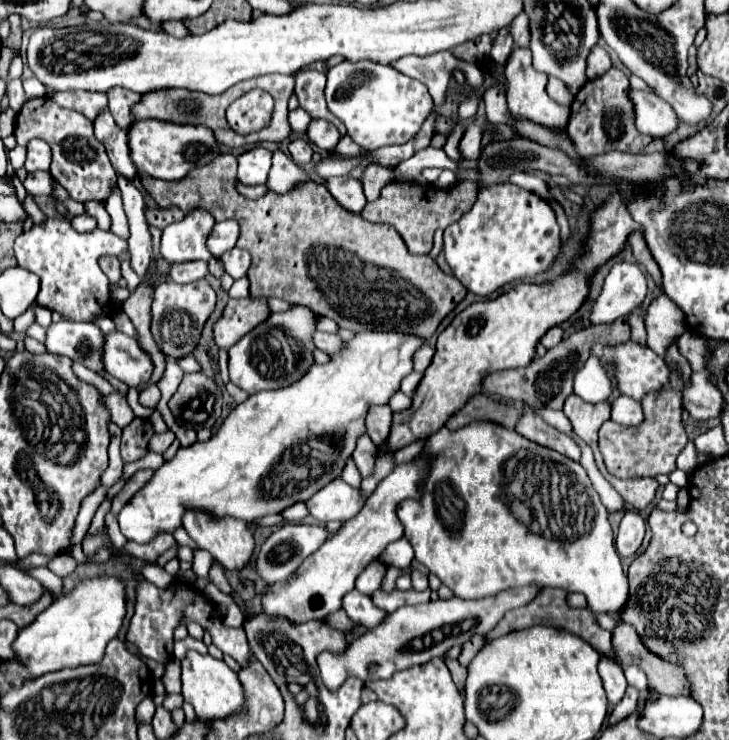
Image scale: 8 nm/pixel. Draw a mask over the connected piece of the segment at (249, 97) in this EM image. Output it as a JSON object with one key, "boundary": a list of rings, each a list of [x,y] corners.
{"boundary":[[[254,89],[236,99],[228,111],[226,119],[234,131],[240,135],[260,131],[266,123],[270,123],[270,113],[272,113],[272,97],[268,91]]]}

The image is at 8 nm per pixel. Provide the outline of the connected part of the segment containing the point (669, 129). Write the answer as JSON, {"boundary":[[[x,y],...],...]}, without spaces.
{"boundary":[[[630,91],[630,99],[636,109],[636,129],[652,139],[664,139],[678,129],[678,117],[674,109],[650,91]]]}

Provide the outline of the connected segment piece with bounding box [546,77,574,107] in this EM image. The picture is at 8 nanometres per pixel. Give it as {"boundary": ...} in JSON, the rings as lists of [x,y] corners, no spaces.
{"boundary":[[[550,77],[548,79],[548,87],[546,87],[546,91],[548,91],[548,95],[556,101],[556,103],[562,103],[562,105],[570,105],[572,103],[572,95],[570,95],[570,91],[568,91],[568,87],[564,85],[564,81],[560,81],[558,77]]]}

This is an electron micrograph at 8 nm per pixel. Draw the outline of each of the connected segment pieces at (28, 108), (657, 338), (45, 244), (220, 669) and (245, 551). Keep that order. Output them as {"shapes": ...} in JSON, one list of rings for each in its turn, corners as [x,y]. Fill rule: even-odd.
{"shapes":[[[[50,97],[28,99],[16,117],[14,137],[18,145],[26,145],[30,139],[42,137],[52,147],[52,175],[70,193],[72,199],[80,203],[86,199],[108,199],[110,187],[116,183],[116,173],[106,155],[106,149],[94,137],[92,121],[82,113],[64,109]]],[[[658,295],[650,303],[644,313],[644,325],[648,331],[648,347],[660,357],[664,357],[672,339],[678,339],[688,329],[686,315],[682,315],[682,309],[668,295]]],[[[46,219],[42,225],[34,225],[30,231],[22,233],[14,243],[14,251],[18,265],[40,277],[38,305],[58,311],[66,321],[94,323],[96,319],[110,315],[110,282],[98,265],[98,257],[126,253],[126,239],[102,229],[78,233],[64,219]]],[[[190,651],[186,659],[182,659],[182,687],[184,700],[193,704],[196,715],[204,723],[246,713],[246,695],[238,675],[224,661],[218,661],[210,655]]],[[[186,511],[182,521],[184,521],[184,529],[198,543],[198,547],[208,551],[216,561],[220,561],[224,569],[242,571],[250,563],[254,547],[256,547],[256,541],[254,541],[254,535],[252,535],[252,531],[250,531],[246,521],[232,519],[232,517],[224,517],[224,519],[212,521],[212,517],[202,515],[202,513],[194,513],[194,511]]]]}

